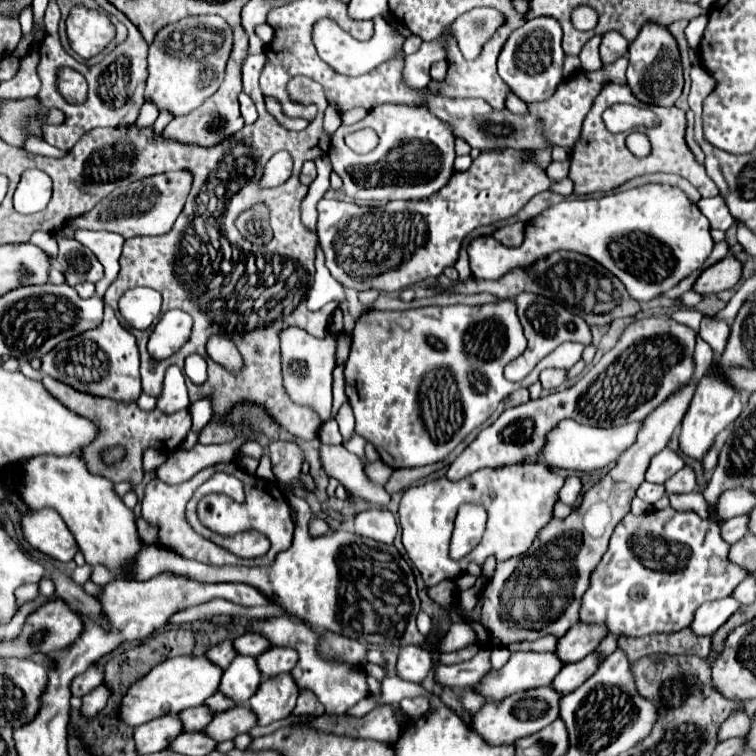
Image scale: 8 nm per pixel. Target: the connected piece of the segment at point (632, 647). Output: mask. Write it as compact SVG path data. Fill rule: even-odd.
M685 627L681 631L673 633L653 633L643 639L633 637L621 637L619 649L631 657L631 661L651 655L651 653L671 653L671 655L707 655L709 653L709 635L695 635L691 627Z

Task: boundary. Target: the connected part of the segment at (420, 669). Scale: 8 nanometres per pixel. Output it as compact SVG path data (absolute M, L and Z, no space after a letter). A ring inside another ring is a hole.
M421 643L401 647L397 661L397 675L401 679L421 683L429 669L431 669L431 653Z

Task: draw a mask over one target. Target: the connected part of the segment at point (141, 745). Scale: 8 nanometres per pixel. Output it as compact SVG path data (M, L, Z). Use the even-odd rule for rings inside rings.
M177 715L157 717L155 721L139 725L135 729L135 743L137 743L139 755L169 749L173 739L181 733L183 733L183 721Z

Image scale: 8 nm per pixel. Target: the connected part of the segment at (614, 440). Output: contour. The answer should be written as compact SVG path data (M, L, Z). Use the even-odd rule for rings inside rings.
M563 419L557 423L557 427L553 427L547 433L539 461L543 461L549 467L571 469L571 471L603 469L605 465L615 463L617 457L635 441L639 425L641 423L631 423L631 425L623 425L623 427L611 427L611 429L597 429L597 427L581 425L573 419Z

